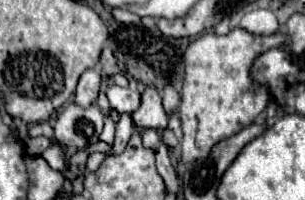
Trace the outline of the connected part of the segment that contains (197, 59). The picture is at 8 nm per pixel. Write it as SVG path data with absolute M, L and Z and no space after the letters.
M233 29L227 35L205 33L185 51L185 81L181 89L181 161L197 161L211 155L211 149L251 125L267 107L267 89L251 83L249 67L257 55L285 43L285 35L261 37L245 29Z

